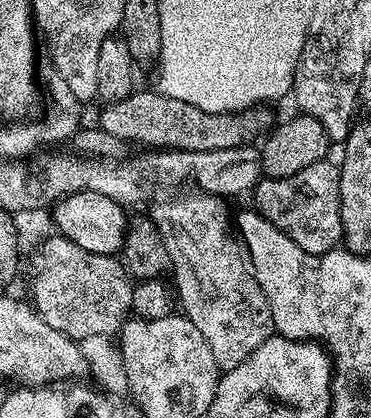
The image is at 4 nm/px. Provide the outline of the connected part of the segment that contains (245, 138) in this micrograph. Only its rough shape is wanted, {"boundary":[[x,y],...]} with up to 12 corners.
{"boundary":[[156,89],[108,103],[100,129],[141,148],[256,143],[265,104],[212,114]]}

